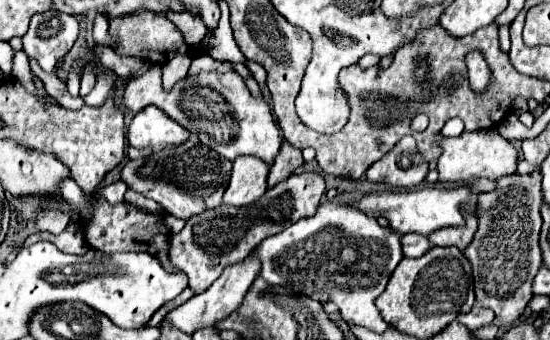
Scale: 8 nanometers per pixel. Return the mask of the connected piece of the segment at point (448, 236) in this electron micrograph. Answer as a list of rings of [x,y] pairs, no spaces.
[[[465,216],[465,224],[461,228],[439,228],[437,232],[431,232],[427,236],[427,240],[433,246],[457,246],[463,250],[463,248],[467,248],[475,230],[477,230],[477,218]]]

